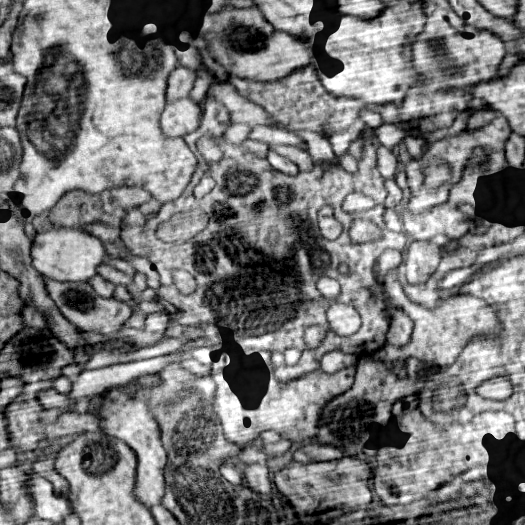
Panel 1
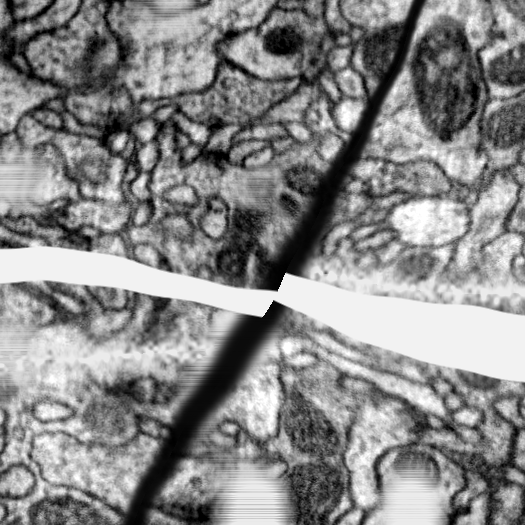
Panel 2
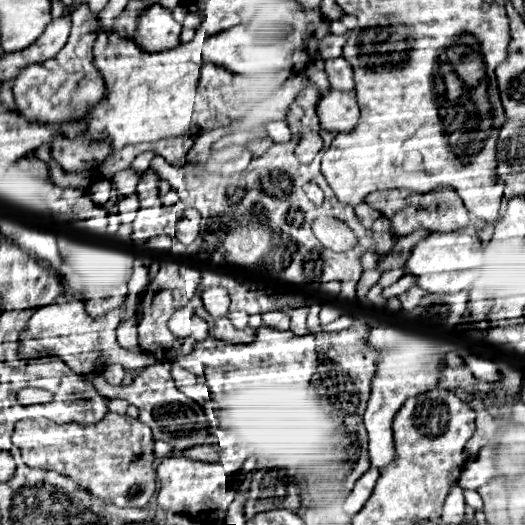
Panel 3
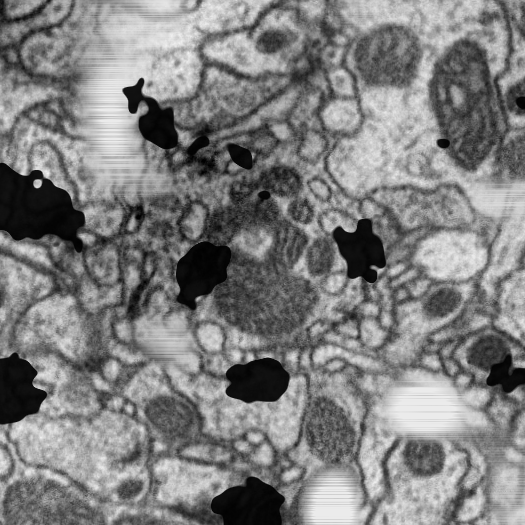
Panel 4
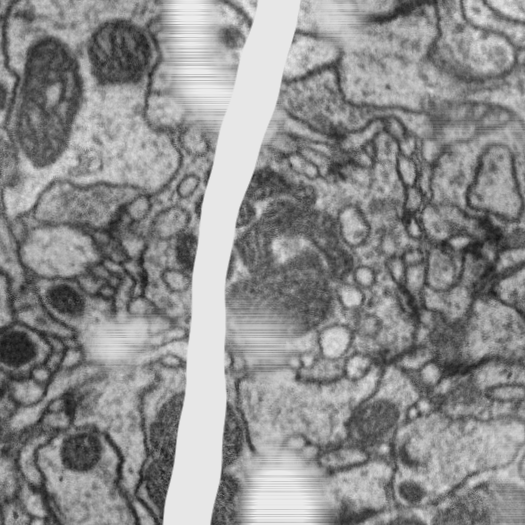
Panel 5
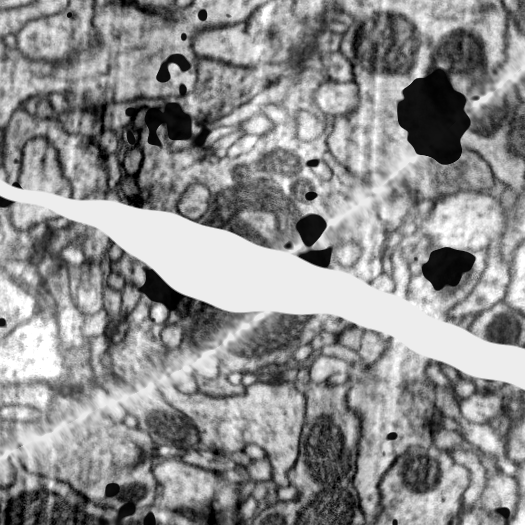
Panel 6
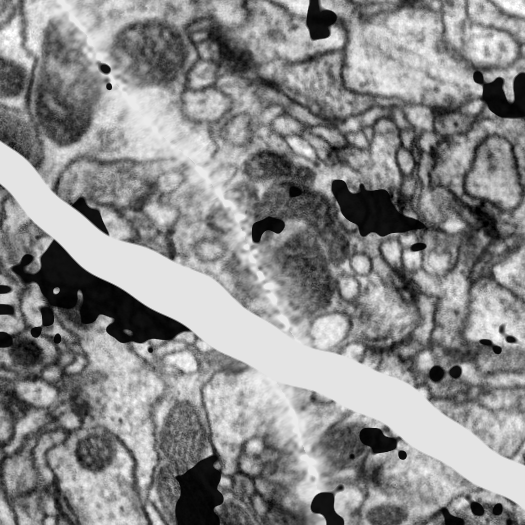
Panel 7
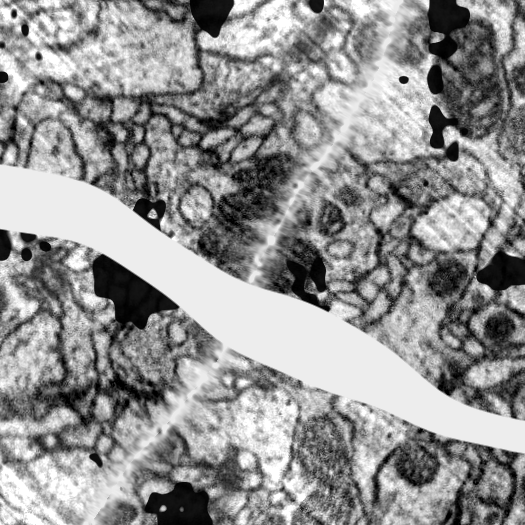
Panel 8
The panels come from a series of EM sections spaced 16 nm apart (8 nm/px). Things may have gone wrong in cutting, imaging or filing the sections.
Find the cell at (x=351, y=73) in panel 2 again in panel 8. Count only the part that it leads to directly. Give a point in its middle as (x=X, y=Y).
(x=340, y=67)

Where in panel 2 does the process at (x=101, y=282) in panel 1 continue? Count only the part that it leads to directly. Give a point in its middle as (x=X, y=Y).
(x=387, y=254)

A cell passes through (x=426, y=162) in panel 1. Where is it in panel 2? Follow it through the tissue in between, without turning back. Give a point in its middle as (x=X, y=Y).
(x=94, y=170)

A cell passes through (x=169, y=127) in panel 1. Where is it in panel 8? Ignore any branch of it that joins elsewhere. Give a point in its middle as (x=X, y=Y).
(x=340, y=102)

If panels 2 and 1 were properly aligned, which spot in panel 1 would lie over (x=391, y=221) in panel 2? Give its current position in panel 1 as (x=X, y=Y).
(x=102, y=255)

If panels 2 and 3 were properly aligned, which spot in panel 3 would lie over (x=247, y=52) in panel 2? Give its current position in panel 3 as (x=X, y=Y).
(x=234, y=50)

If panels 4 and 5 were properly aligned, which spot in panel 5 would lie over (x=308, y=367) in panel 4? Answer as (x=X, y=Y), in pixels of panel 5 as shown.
(x=235, y=371)

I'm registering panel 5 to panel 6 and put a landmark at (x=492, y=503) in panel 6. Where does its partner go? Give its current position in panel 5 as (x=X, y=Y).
(x=12, y=484)

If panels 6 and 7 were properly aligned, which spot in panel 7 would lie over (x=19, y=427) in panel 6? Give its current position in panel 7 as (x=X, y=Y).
(x=509, y=393)

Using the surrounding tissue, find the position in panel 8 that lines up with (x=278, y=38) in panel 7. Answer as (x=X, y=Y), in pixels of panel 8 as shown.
(x=266, y=35)

